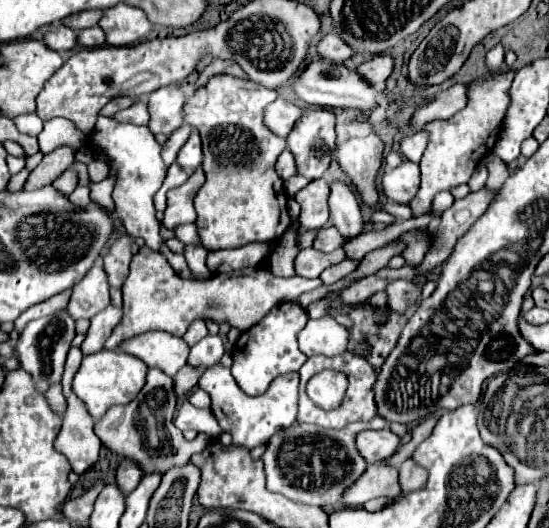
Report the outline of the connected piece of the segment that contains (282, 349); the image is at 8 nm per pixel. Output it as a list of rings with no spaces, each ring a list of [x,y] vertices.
[[[279,303],[271,309],[271,313],[267,313],[267,317],[263,317],[263,321],[259,321],[259,325],[253,325],[251,329],[247,329],[247,333],[241,333],[235,349],[231,351],[233,355],[231,373],[237,385],[247,395],[261,395],[263,391],[269,389],[275,377],[297,371],[307,361],[307,357],[297,347],[297,333],[303,329],[305,323],[307,313],[299,305]]]

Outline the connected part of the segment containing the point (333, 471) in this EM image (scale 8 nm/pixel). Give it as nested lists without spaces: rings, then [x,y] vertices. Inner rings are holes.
[[[379,415],[369,423],[353,423],[339,431],[295,423],[275,433],[267,443],[267,451],[263,455],[265,473],[275,473],[275,485],[291,485],[291,499],[315,507],[333,507],[337,505],[343,489],[357,481],[367,467],[365,459],[355,449],[355,435],[363,429],[383,429],[385,425],[387,421]]]

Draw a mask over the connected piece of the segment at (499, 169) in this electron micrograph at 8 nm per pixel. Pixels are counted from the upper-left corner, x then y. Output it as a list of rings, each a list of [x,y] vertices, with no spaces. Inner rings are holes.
[[[489,153],[481,163],[486,165],[489,171],[489,179],[487,179],[487,187],[489,189],[499,189],[505,179],[509,177],[509,169],[507,165],[499,158],[495,157],[495,153]]]

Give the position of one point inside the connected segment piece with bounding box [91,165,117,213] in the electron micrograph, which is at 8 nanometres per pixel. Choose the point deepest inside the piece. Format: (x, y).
(101, 192)

